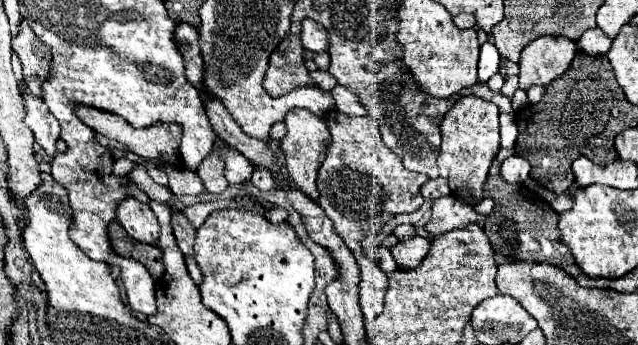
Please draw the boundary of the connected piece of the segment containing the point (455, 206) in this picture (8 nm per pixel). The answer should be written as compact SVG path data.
M448 195L434 201L432 217L424 225L424 229L430 233L428 239L436 239L452 229L460 229L476 221L478 221L478 213L470 205L464 205L462 201L456 201L456 197Z

